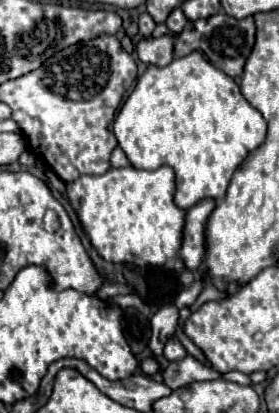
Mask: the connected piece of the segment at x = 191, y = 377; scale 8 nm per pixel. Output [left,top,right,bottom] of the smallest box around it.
[161,355,221,389]

